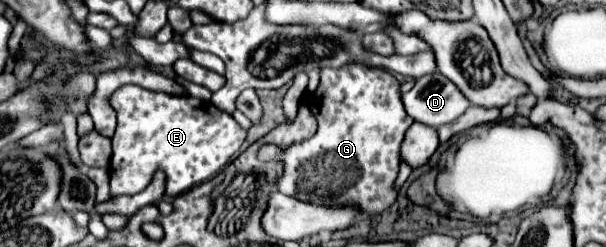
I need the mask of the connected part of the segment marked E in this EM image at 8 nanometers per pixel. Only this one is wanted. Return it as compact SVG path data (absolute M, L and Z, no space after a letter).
M124 85L112 93L110 105L118 115L109 167L114 197L144 191L158 167L166 173L165 195L176 197L220 173L246 139L246 131L232 115L190 95L168 95Z

